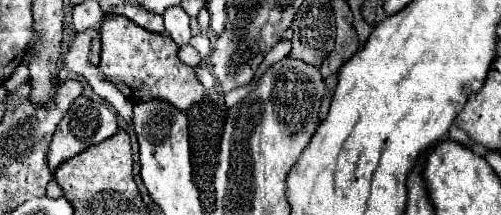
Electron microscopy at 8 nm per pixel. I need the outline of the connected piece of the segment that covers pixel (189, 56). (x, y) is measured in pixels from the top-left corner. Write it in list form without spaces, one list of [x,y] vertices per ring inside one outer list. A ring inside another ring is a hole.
[[[185,44],[179,48],[179,60],[185,62],[187,66],[193,66],[193,68],[201,64],[201,56],[197,54],[197,50],[191,44]]]

